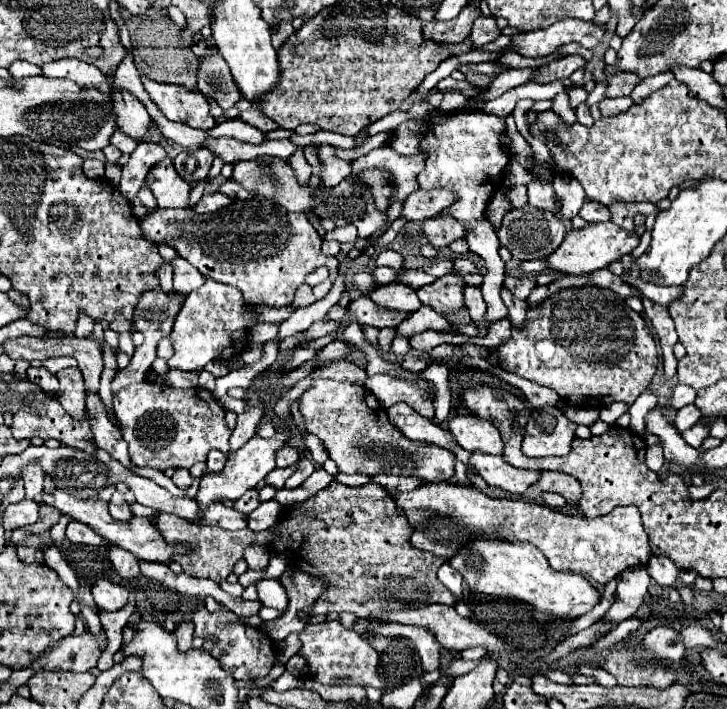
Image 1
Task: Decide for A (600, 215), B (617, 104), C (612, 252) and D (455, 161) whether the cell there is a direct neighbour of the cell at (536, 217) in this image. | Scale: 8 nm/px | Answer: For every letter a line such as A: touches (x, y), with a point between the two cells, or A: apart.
A: apart
B: apart
C: touches (558, 246)
D: touches (497, 237)

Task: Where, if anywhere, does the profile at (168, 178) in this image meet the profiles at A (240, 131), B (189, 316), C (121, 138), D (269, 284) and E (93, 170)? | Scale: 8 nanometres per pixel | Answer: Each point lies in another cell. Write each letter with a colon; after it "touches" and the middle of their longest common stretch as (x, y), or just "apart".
A: apart
B: apart
C: apart
D: touches (172, 207)
E: apart

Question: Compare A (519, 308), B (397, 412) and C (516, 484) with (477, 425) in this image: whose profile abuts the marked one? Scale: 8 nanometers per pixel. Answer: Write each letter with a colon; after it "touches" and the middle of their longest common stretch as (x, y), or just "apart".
A: apart
B: touches (458, 443)
C: touches (486, 452)

